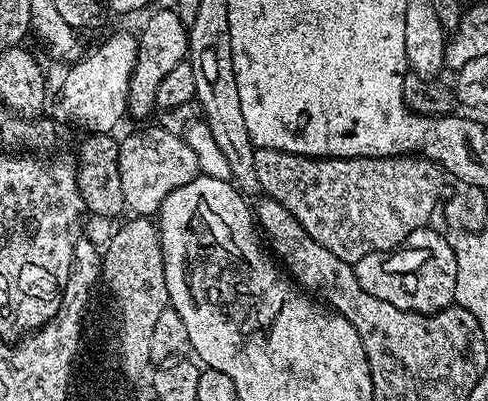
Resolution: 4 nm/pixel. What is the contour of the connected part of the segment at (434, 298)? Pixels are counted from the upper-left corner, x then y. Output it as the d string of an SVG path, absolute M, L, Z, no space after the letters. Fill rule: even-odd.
M431 229L414 230L398 250L370 254L354 263L361 288L365 288L369 296L377 296L377 300L393 304L393 308L411 310L414 314L435 314L452 305L457 284L455 248Z

